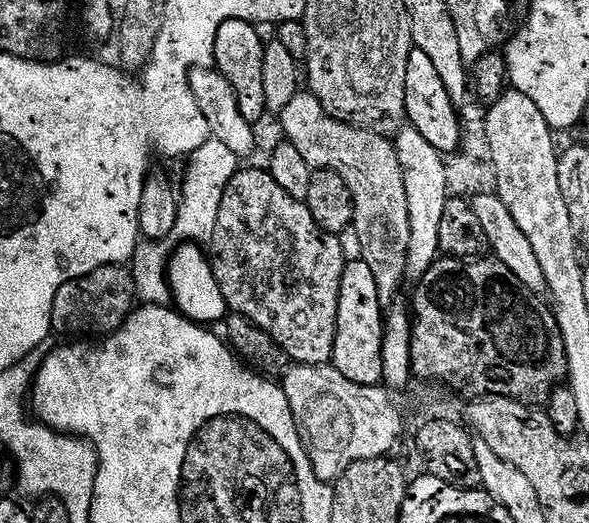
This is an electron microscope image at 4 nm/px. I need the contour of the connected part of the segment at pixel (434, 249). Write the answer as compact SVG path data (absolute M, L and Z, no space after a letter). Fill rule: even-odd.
M418 132L411 134L408 150L401 152L403 172L407 177L408 198L410 200L410 221L412 229L412 248L410 261L408 263L408 275L422 278L429 274L430 269L438 259L440 251L440 229L441 221L447 202L448 177L450 176L445 156L435 149Z

